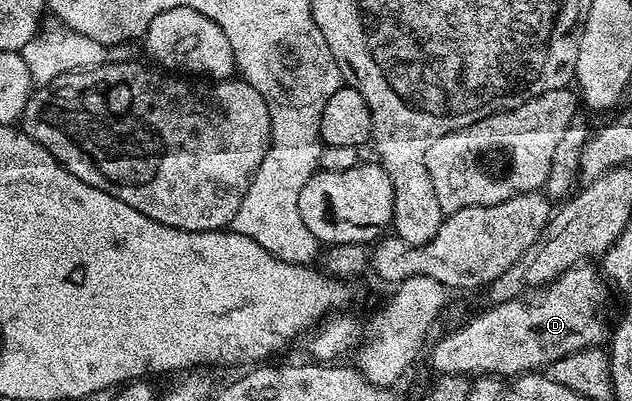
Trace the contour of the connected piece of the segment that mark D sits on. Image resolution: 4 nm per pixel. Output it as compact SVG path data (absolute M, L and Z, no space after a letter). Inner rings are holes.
M594 265L574 266L549 285L532 289L526 296L488 305L488 310L445 335L432 348L434 373L493 374L511 380L520 374L542 371L552 362L578 350L602 347L609 338L609 322L607 326L607 318L603 315L609 286L604 275L591 266Z

